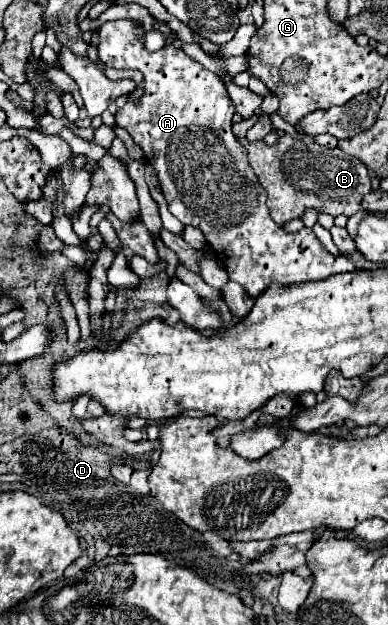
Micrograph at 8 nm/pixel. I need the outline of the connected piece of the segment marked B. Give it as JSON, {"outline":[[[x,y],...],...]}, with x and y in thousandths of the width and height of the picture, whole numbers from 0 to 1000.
{"outline":[[[729,216],[724,229],[688,232],[683,226],[621,226],[642,245],[642,261],[657,270],[673,296],[688,302],[688,331],[698,334],[704,354],[729,363],[750,350],[776,347],[796,331],[848,341],[858,347],[905,347],[930,334],[930,318],[956,306],[956,283],[946,267],[879,242],[874,235],[843,238],[817,229],[786,229],[750,216]]]}

